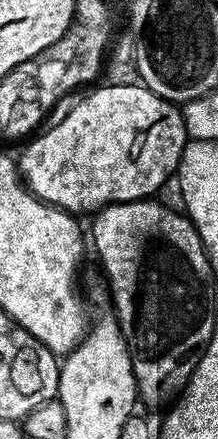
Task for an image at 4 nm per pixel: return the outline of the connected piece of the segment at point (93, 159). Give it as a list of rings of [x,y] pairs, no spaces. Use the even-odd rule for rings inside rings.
[[[100,84],[92,89],[87,91],[89,94],[85,98],[78,99],[65,112],[61,122],[54,123],[45,134],[37,133],[31,139],[33,142],[21,152],[20,158],[18,154],[20,177],[29,192],[48,205],[57,206],[73,216],[91,215],[116,202],[151,199],[155,195],[152,193],[167,178],[171,179],[175,175],[184,146],[190,140],[184,127],[183,113],[173,103],[159,98],[147,86]]]

